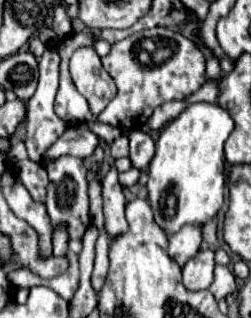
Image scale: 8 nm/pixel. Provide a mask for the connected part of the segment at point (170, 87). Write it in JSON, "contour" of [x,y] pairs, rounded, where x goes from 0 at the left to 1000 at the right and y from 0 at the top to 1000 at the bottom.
{"contour":[[[610,85],[514,110],[458,135],[442,167],[402,192],[450,242],[474,292],[418,349],[386,362],[386,381],[450,399],[546,406],[586,387],[618,336],[657,318],[729,318],[817,261],[817,173],[793,142],[729,104],[665,85]]]}

